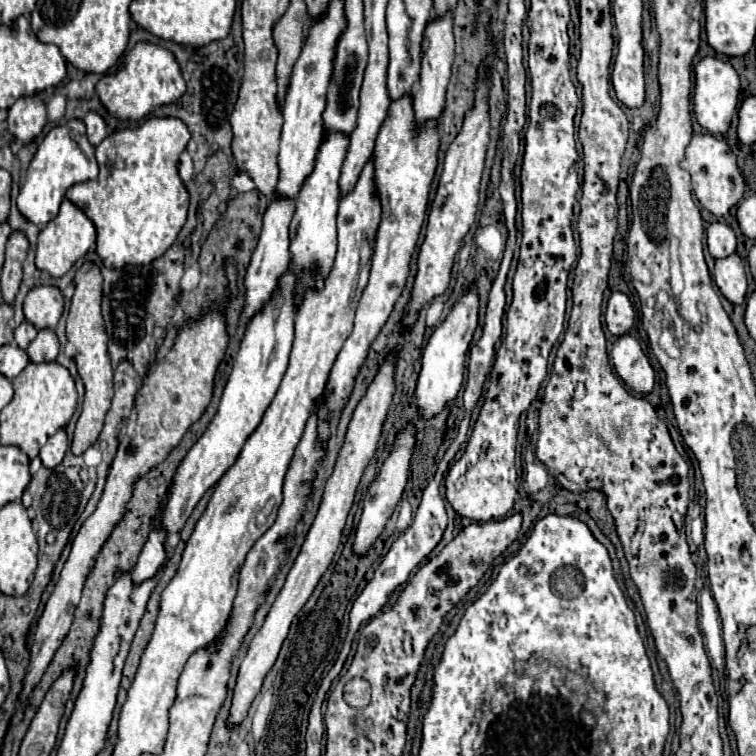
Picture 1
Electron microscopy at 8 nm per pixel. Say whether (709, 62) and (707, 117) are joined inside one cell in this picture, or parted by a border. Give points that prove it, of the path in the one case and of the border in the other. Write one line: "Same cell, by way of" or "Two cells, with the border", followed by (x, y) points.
Same cell, by way of (710, 108)

